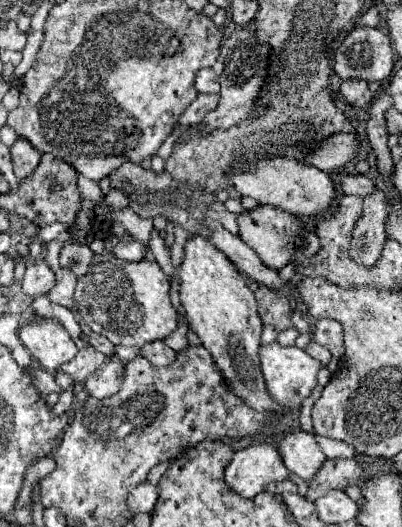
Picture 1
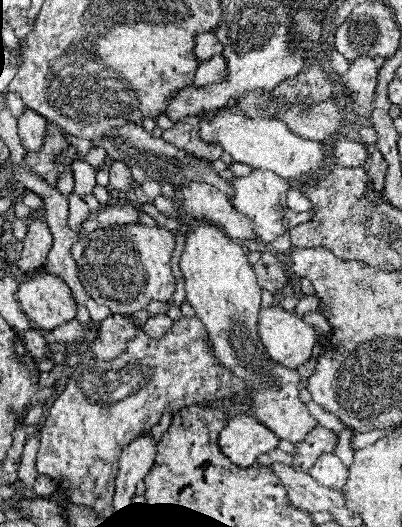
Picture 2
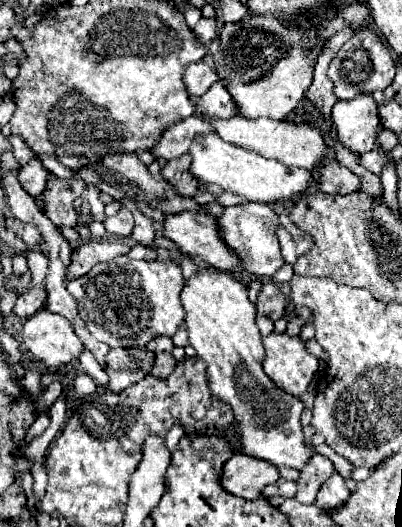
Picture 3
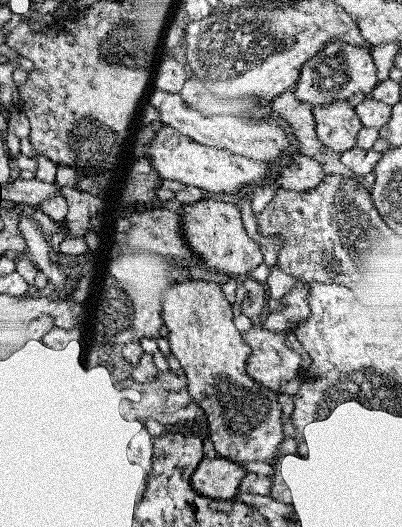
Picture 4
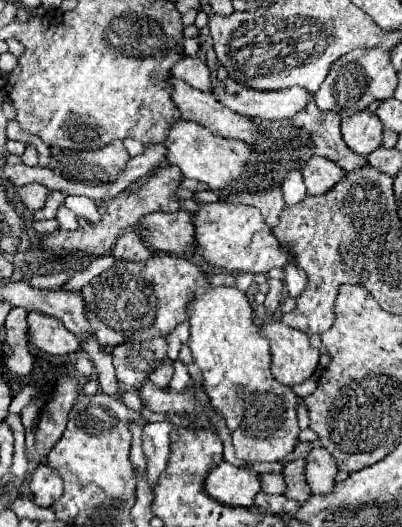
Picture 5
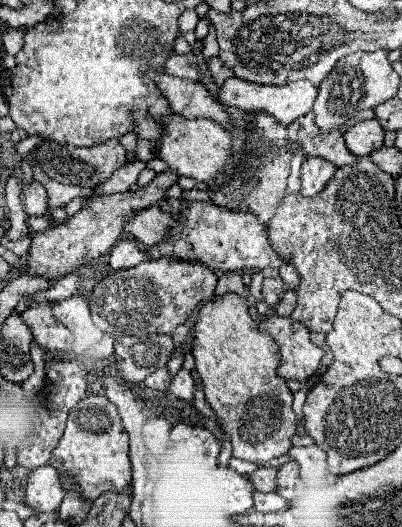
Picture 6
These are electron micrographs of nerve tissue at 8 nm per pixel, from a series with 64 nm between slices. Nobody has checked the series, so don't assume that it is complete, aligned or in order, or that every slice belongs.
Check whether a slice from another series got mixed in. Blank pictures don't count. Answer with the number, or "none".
none

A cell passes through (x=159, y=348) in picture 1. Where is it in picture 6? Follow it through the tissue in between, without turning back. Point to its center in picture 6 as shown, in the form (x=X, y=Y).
(x=160, y=380)

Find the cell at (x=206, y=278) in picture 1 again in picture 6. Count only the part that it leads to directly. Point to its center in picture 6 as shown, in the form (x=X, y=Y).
(x=238, y=364)

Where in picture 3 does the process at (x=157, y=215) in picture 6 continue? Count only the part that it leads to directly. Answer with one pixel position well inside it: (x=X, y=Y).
(x=196, y=235)

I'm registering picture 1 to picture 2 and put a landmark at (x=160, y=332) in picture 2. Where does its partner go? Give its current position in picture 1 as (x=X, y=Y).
(x=163, y=366)

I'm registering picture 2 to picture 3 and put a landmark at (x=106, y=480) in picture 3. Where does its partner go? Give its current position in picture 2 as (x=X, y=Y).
(x=100, y=444)

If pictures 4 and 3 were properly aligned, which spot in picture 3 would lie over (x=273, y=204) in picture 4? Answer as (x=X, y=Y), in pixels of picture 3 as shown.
(x=300, y=206)

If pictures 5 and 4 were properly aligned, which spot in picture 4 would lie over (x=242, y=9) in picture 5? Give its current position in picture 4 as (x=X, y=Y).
(x=212, y=7)

